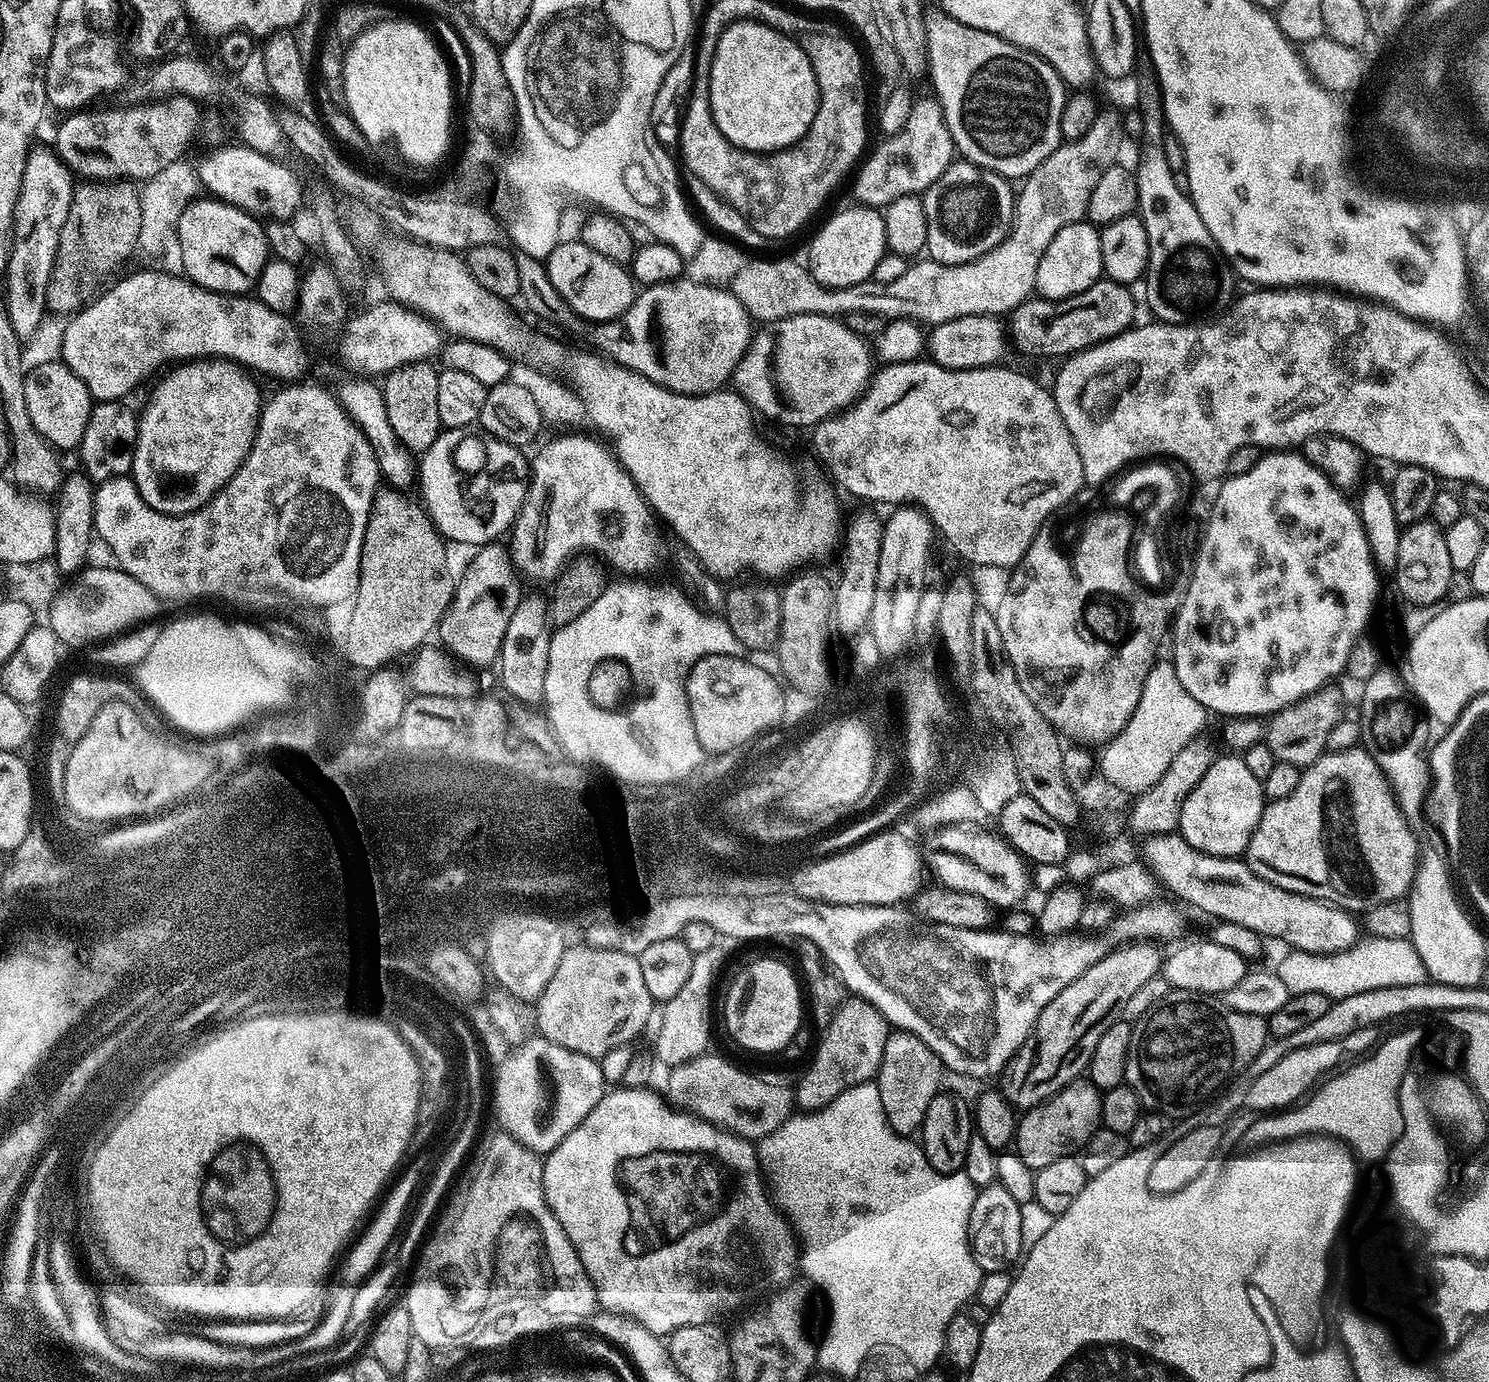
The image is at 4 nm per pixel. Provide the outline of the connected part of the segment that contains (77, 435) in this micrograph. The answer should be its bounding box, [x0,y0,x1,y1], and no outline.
[25,359,92,450]

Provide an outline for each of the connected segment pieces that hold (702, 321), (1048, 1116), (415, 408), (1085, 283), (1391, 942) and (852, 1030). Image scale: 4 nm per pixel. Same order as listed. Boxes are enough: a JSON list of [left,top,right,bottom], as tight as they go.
[[514,252,751,396],[1014,1078,1100,1169],[382,360,442,454],[1036,222,1104,300],[1274,936,1428,1000],[795,998,889,1110]]

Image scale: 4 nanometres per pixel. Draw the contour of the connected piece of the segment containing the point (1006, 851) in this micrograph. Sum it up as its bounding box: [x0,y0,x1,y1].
[930,826,1030,910]

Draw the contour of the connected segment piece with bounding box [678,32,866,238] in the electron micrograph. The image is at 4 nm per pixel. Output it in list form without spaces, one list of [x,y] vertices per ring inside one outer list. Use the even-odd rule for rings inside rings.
[[[808,32],[804,37],[799,37],[798,43],[803,48],[804,53],[810,58],[812,69],[814,70],[815,80],[819,86],[819,108],[815,112],[814,122],[808,127],[807,134],[799,140],[797,144],[793,144],[788,148],[782,148],[778,151],[760,153],[747,152],[744,149],[733,147],[727,138],[717,128],[717,124],[713,122],[713,114],[710,110],[709,102],[709,76],[710,72],[704,72],[704,64],[700,64],[700,60],[694,58],[693,82],[686,98],[686,110],[682,118],[682,124],[678,126],[678,149],[682,152],[682,162],[685,168],[694,176],[692,177],[697,183],[702,183],[711,190],[718,198],[723,200],[725,205],[732,207],[748,222],[749,226],[760,236],[764,238],[786,238],[796,233],[824,204],[830,192],[839,184],[842,176],[863,157],[866,147],[866,90],[864,88],[864,64],[866,68],[866,60],[862,55],[861,49],[858,47],[857,41],[851,40],[848,36],[843,36],[840,32]]]

